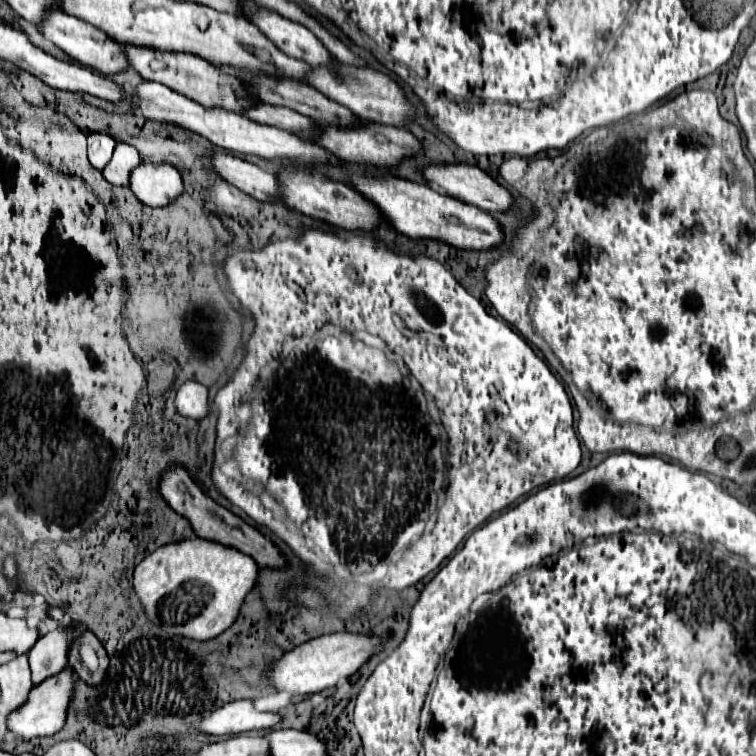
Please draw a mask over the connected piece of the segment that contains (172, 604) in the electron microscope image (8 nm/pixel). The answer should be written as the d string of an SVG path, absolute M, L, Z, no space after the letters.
M196 537L182 543L160 547L154 553L150 553L134 569L134 591L146 617L154 625L164 629L168 635L182 635L196 641L208 641L212 637L218 637L234 623L248 589L254 587L256 575L258 575L258 565L254 563L252 557L236 549L224 547L220 543Z

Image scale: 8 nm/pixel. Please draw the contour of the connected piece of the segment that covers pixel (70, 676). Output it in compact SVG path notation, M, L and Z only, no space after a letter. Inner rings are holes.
M60 671L54 677L36 685L30 691L30 697L24 701L24 705L20 705L14 713L10 713L10 717L6 721L10 733L22 741L58 733L66 721L66 709L68 709L70 697L72 697L72 689L74 689L74 673L72 671Z

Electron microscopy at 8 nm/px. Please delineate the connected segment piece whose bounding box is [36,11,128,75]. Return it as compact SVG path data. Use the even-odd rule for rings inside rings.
M50 11L50 13L46 13L46 17L42 17L42 21L36 27L38 27L38 33L44 39L52 41L66 55L70 55L72 59L76 59L78 63L82 63L86 67L92 67L92 69L100 71L102 75L112 75L112 73L118 73L118 71L128 69L126 59L124 59L122 53L118 53L118 47L114 45L112 37L108 37L104 31L88 25L82 19L70 17L64 11Z

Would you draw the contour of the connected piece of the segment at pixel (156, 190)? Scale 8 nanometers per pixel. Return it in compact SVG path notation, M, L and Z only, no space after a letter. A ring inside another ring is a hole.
M140 161L130 173L132 193L150 207L170 205L182 191L182 177L170 163Z

